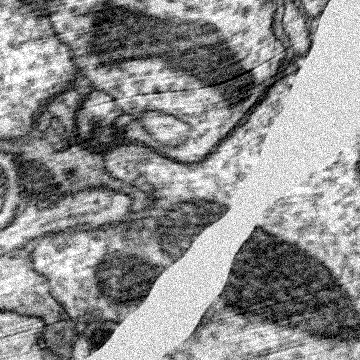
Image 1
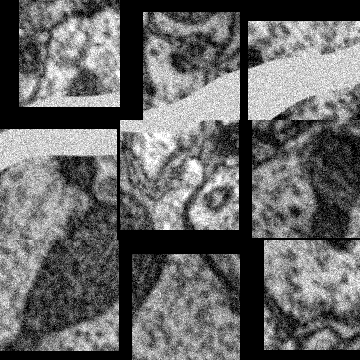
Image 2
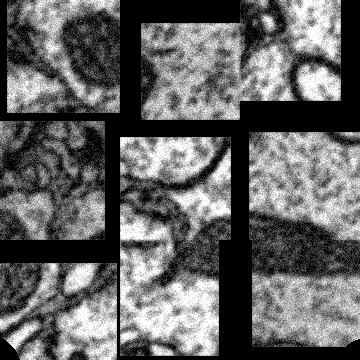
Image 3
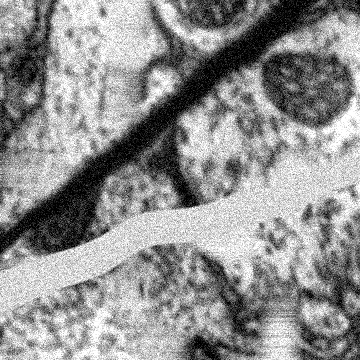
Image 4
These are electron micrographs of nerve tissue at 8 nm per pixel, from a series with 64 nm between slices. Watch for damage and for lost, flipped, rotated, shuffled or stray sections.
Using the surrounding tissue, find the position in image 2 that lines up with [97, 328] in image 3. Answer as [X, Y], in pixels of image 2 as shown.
[106, 30]

